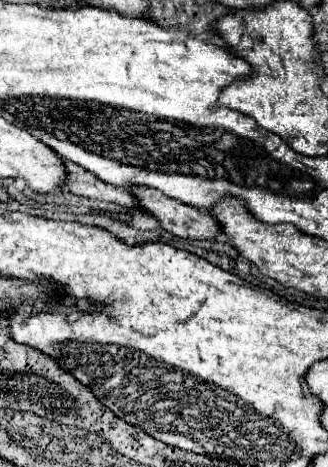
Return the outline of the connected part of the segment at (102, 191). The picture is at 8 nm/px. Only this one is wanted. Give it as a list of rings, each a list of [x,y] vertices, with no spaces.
[[[65,162],[65,188],[71,190],[77,196],[85,198],[95,198],[95,200],[105,200],[105,202],[117,202],[121,206],[133,208],[133,196],[125,188],[109,186],[107,182],[101,182],[95,174],[83,172],[77,164]]]

